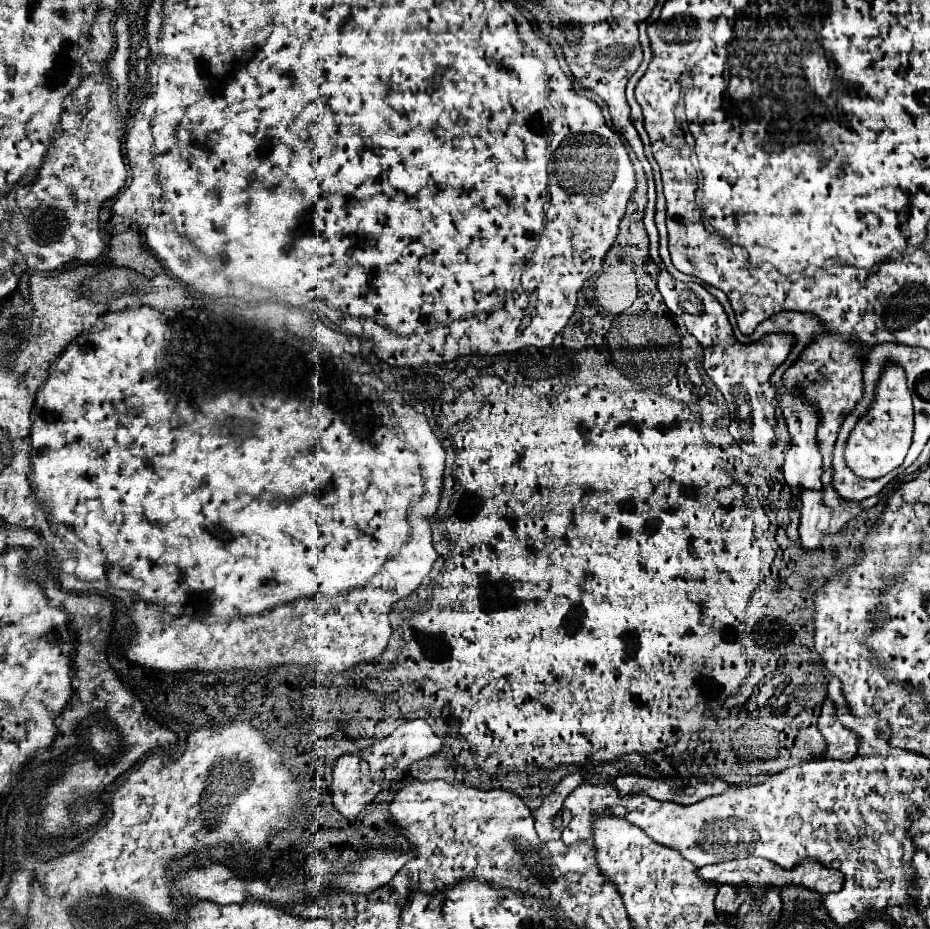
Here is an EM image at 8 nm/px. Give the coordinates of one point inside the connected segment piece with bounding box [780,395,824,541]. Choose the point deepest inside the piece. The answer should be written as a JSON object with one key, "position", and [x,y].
{"position":[803,468]}

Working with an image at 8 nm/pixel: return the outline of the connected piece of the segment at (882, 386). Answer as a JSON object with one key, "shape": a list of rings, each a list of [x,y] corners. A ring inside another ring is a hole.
{"shape":[[[890,365],[884,369],[880,383],[876,387],[876,401],[848,437],[848,445],[844,453],[848,467],[858,477],[864,479],[878,479],[890,473],[892,469],[902,465],[912,441],[912,429],[914,429],[914,411],[912,411],[912,397],[906,387],[904,371],[896,365]]]}

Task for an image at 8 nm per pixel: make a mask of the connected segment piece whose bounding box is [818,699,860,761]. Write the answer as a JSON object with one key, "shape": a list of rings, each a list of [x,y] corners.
{"shape":[[[826,699],[822,705],[818,729],[828,743],[828,753],[824,755],[826,759],[850,761],[858,755],[858,735],[840,723],[836,715],[836,703],[832,703],[832,699]]]}

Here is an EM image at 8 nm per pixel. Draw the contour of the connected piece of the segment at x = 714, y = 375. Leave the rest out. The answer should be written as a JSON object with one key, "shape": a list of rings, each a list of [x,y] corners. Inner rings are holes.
{"shape":[[[654,215],[644,217],[644,225],[650,237],[650,257],[656,265],[660,265],[660,277],[658,277],[658,291],[664,297],[664,303],[668,309],[678,315],[686,329],[700,341],[704,351],[704,369],[708,377],[714,381],[714,385],[722,391],[730,411],[732,411],[732,423],[730,423],[730,435],[734,441],[742,447],[746,455],[758,457],[762,453],[768,453],[776,447],[776,417],[774,417],[774,397],[776,387],[772,383],[772,373],[786,361],[788,353],[794,347],[792,335],[764,335],[760,341],[742,345],[736,341],[732,327],[728,323],[728,317],[722,309],[722,305],[698,283],[684,283],[674,279],[660,255],[658,255],[658,229],[654,227]]]}

